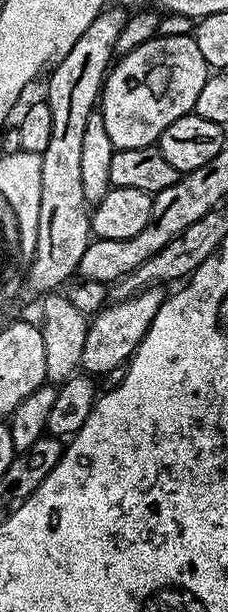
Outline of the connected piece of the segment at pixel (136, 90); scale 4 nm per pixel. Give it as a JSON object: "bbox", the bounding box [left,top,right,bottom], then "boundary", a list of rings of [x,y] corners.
{"bbox":[98,34,209,149],"boundary":[[[158,34],[138,45],[132,52],[119,56],[104,80],[102,94],[98,100],[98,110],[106,123],[106,133],[110,133],[113,148],[138,149],[153,146],[166,129],[166,125],[174,125],[178,117],[195,112],[198,93],[202,93],[202,85],[206,85],[209,74],[208,62],[202,57],[192,35],[170,37]]]}

